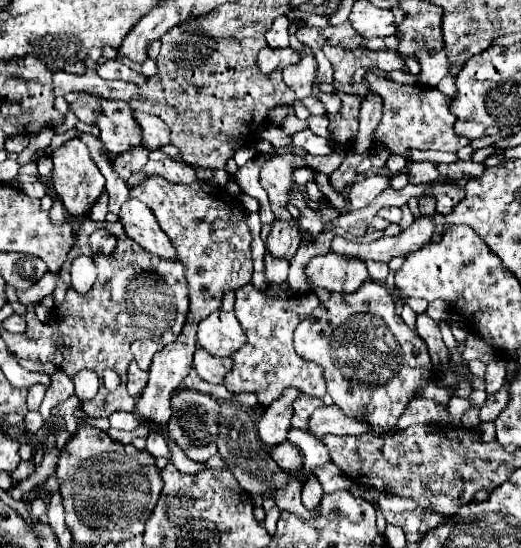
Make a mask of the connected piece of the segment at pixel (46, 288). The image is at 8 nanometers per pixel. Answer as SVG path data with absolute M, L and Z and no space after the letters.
M46 273L46 275L42 277L42 281L38 281L38 285L34 285L30 291L18 293L20 303L26 305L26 307L32 305L32 303L38 303L42 297L46 297L46 295L50 295L50 293L54 291L54 283L56 283L56 279L54 279L50 273Z

